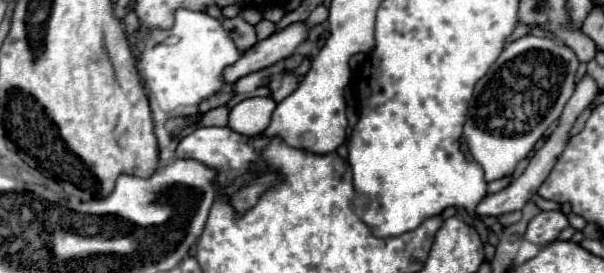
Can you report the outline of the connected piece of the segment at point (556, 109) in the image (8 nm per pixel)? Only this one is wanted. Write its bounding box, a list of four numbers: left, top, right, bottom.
[463,34,579,182]

